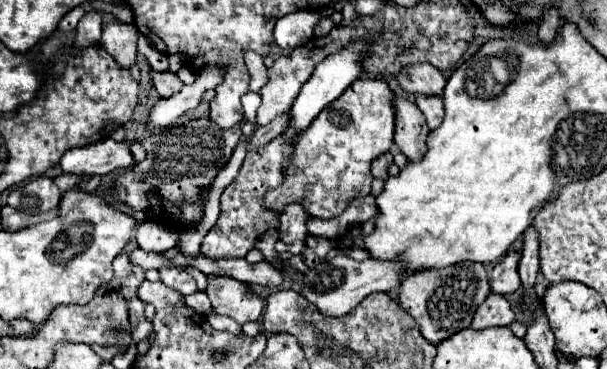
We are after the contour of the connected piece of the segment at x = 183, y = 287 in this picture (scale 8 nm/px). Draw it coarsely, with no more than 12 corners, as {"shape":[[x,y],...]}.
{"shape":[[176,266],[160,268],[162,284],[184,296],[196,292],[196,282]]}

